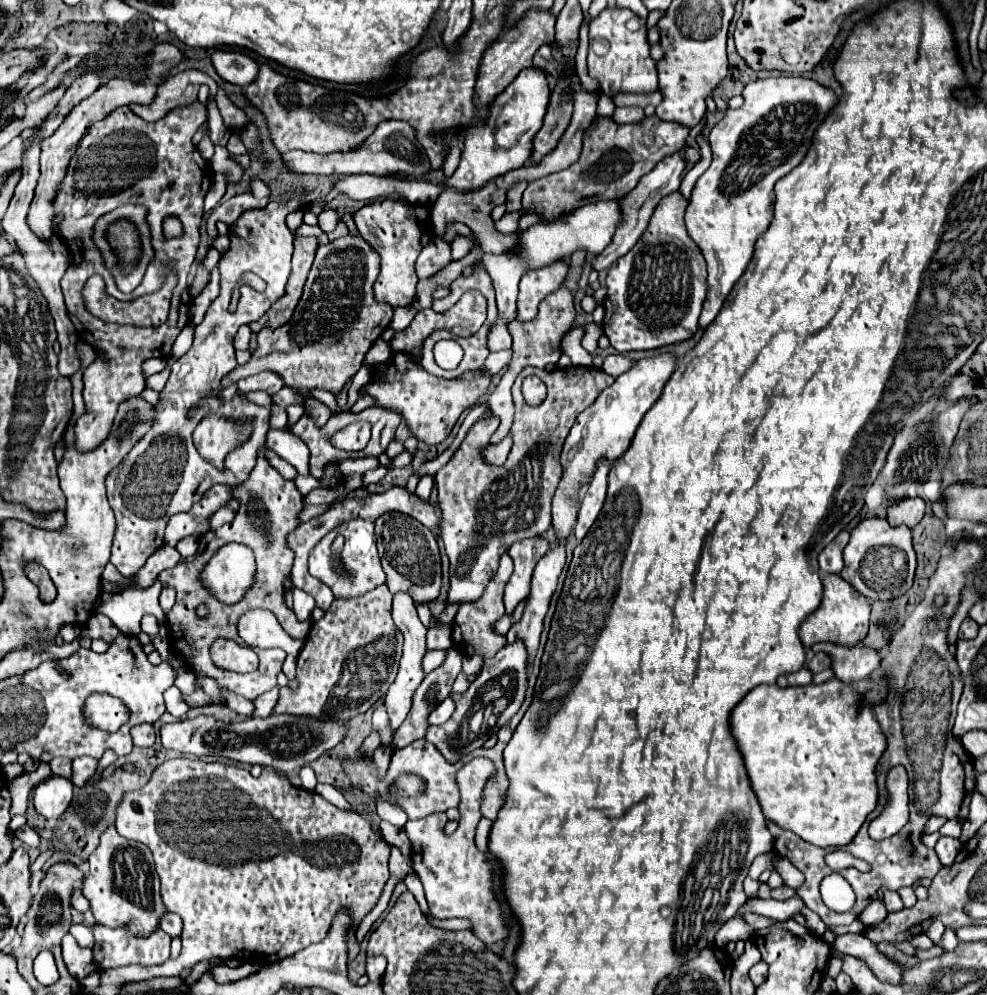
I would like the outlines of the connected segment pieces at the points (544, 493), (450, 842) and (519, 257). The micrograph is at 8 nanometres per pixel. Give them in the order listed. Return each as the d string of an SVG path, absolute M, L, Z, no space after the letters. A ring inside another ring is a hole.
M526 367L526 369L524 369L524 371L522 371L522 373L520 373L520 375L518 375L518 377L516 377L516 383L514 383L514 387L512 387L512 397L514 397L514 405L516 405L516 413L514 413L514 421L512 421L512 427L510 427L510 437L512 437L512 449L510 449L510 453L508 453L508 459L506 459L506 463L504 463L504 465L500 465L500 467L492 467L492 465L490 465L490 463L486 463L486 461L484 461L484 455L480 455L480 453L482 453L482 449L484 449L484 447L486 447L486 445L488 445L488 444L489 444L489 442L490 442L490 438L491 438L491 436L492 436L492 435L493 435L493 434L494 434L494 432L495 432L495 431L496 431L496 430L497 430L497 428L498 428L498 426L499 426L499 423L500 423L500 421L497 421L497 424L498 424L498 425L495 425L495 424L496 424L496 422L495 422L495 420L494 420L494 419L493 419L493 417L494 417L494 416L492 416L492 417L490 417L490 418L488 418L488 419L480 419L480 420L479 420L479 421L476 421L476 423L474 423L474 427L470 427L470 431L468 431L468 433L466 433L466 437L464 437L464 441L462 441L462 445L460 445L460 447L458 447L458 451L456 451L456 453L454 453L454 455L452 455L452 459L450 459L450 461L448 461L448 463L446 463L446 465L444 465L444 467L442 467L442 469L440 469L440 471L438 471L438 473L436 473L436 477L434 477L434 479L436 479L436 487L438 487L438 499L440 499L440 509L442 509L442 539L444 539L444 547L446 547L446 555L448 555L448 559L450 559L450 587L448 587L448 599L446 599L446 603L450 603L450 605L452 605L452 603L470 603L470 601L476 601L476 599L480 599L480 595L482 595L482 591L484 591L484 587L486 587L486 585L488 585L488 579L492 579L492 575L494 575L494 571L496 571L496 559L498 559L498 557L500 557L500 555L502 555L502 553L506 553L506 547L508 547L508 545L512 545L512 541L520 541L520 539L526 539L526 537L532 537L532 535L542 535L542 533L544 533L544 531L546 531L546 529L550 529L550 527L552 527L552 495L554 495L554 493L556 493L556 489L558 489L558 483L560 483L560 479L562 479L562 465L560 465L560 451L562 451L562 445L564 445L564 439L566 439L566 437L568 437L568 431L570 431L570 427L572 427L572 423L574 423L574 421L576 421L576 415L580 415L580 411L584 411L584 409L586 409L586 407L590 407L590 405L592 405L592 403L594 403L594 401L596 401L596 397L598 397L598 395L600 395L600 391L602 391L602 389L606 389L606 387L610 387L610 385L612 385L612 383L614 383L614 377L612 377L612 375L608 375L608 373L604 373L604 371L602 371L602 369L596 369L596 367L568 367L568 369L566 369L566 371L564 371L564 369L556 369L556 371L540 371L540 369L534 369L534 367ZM528 375L536 375L536 377L540 377L540 379L542 379L542 381L544 381L544 385L546 385L546 387L548 387L548 397L546 397L546 399L544 399L544 401L542 401L542 403L540 403L540 405L536 405L536 407L534 407L534 405L528 405L528 403L526 403L526 401L524 401L524 395L522 395L522 391L520 391L520 385L522 385L522 381L524 381L524 379L526 379L526 377L528 377Z
M474 757L462 769L456 771L456 785L460 789L460 823L454 835L444 835L446 815L432 813L418 821L408 821L404 831L412 841L412 867L418 873L426 899L430 905L430 913L436 919L470 919L472 933L486 945L498 943L506 937L504 917L500 911L500 903L496 901L496 893L492 891L492 867L486 861L486 855L480 853L474 845L474 831L480 821L480 791L484 781L494 773L494 767L484 757Z
M600 199L596 203L576 207L574 211L564 213L564 215L556 217L554 221L540 221L524 231L516 231L516 247L512 251L506 251L502 255L484 253L480 263L488 271L492 283L494 283L500 317L512 319L516 315L518 281L524 273L548 267L582 249L590 255L600 255L612 243L612 237L614 237L618 225L622 225L622 221L624 221L620 201L622 199Z

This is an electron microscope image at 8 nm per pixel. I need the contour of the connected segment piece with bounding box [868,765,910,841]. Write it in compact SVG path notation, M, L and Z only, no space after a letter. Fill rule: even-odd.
M896 765L886 775L886 791L888 799L882 813L870 823L872 839L886 839L898 833L908 823L908 771L902 765Z

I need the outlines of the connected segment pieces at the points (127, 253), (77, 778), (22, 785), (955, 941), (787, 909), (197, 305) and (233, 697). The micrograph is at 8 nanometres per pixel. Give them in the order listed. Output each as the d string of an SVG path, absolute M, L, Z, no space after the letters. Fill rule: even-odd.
M118 219L108 227L106 239L118 257L118 267L124 273L130 273L142 255L142 243L136 225L130 219Z
M78 757L78 759L74 761L74 777L72 777L72 783L74 783L76 787L82 787L84 781L96 773L98 763L100 763L100 761L94 759L94 757Z
M40 763L40 767L32 773L22 773L16 779L10 781L8 791L12 795L12 815L16 813L24 813L28 807L28 799L30 799L30 791L42 783L44 779L48 779L48 763Z
M947 927L943 935L940 947L942 947L946 951L953 951L958 944L959 944L959 939L956 936L956 932L953 929Z
M794 895L790 899L784 899L784 901L776 901L776 899L748 899L748 903L740 909L740 915L742 913L758 913L758 915L764 915L764 917L770 917L774 921L788 921L792 919L794 915L800 915L802 909L804 909L804 901Z
M214 269L214 271L212 271L212 279L210 279L210 283L206 285L206 289L204 289L204 291L194 299L194 303L192 303L192 309L190 309L192 323L198 325L198 323L202 321L202 317L204 317L208 305L218 297L218 281L220 281L220 277L218 277L218 269Z
M224 689L222 693L226 697L226 707L230 707L234 713L240 713L240 715L250 715L252 713L252 701L232 693L230 689Z

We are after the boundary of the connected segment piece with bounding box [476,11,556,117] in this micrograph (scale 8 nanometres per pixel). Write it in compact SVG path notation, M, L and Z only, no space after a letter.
M532 11L524 23L518 23L512 27L512 31L506 31L502 39L492 43L488 51L482 57L482 65L478 71L478 81L476 81L476 93L478 93L478 113L486 117L486 107L492 103L492 99L504 91L504 87L524 69L532 65L532 55L542 43L552 43L554 41L554 21L556 17L550 15L550 11Z

